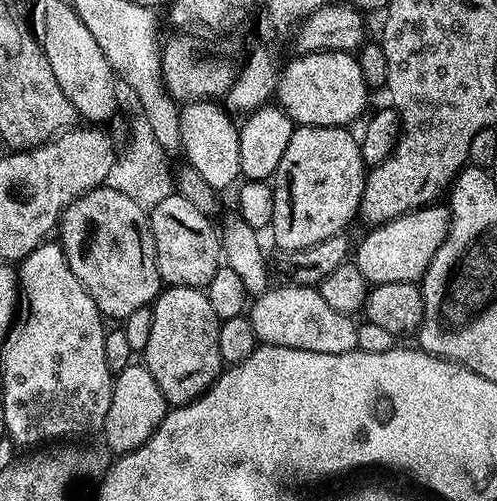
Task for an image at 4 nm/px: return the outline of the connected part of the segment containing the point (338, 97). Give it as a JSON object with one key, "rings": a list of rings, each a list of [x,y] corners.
{"rings":[[[307,52],[305,54],[295,55],[294,61],[287,66],[286,69],[281,69],[280,75],[276,80],[276,100],[283,110],[290,115],[291,120],[298,126],[313,126],[316,128],[340,128],[350,126],[350,123],[361,114],[366,108],[366,76],[362,73],[362,68],[358,65],[357,55],[349,52]]]}

